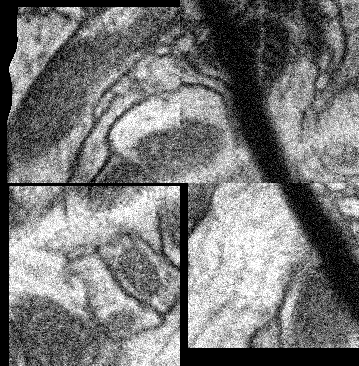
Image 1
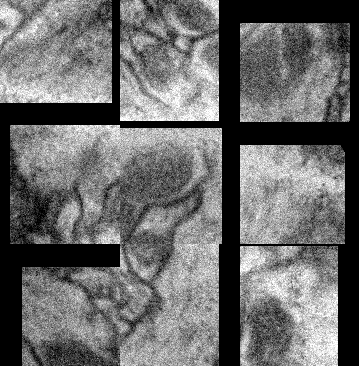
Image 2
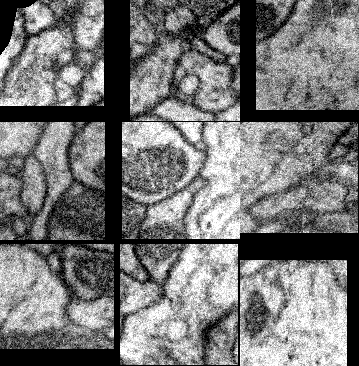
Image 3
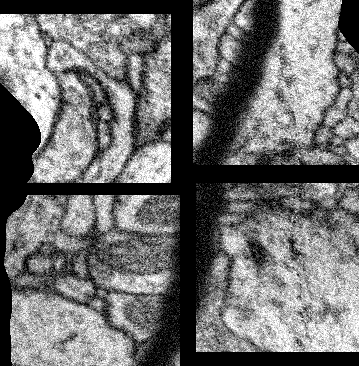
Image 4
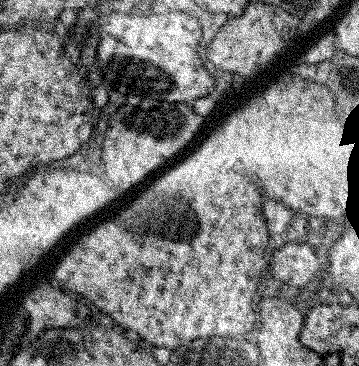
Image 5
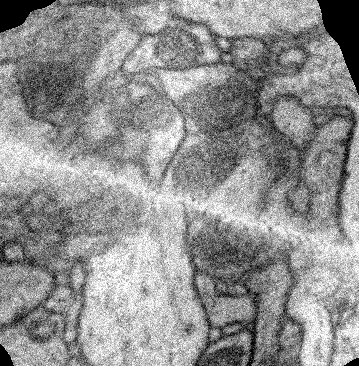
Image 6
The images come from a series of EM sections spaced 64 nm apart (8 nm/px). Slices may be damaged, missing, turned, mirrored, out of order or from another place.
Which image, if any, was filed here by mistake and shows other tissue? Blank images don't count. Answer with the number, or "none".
5

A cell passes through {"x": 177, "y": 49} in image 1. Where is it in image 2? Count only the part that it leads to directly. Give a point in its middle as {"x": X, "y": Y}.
{"x": 124, "y": 48}

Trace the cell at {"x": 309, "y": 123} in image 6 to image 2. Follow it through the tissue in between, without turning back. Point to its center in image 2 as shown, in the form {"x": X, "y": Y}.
{"x": 65, "y": 226}

